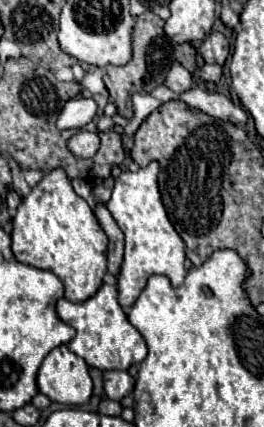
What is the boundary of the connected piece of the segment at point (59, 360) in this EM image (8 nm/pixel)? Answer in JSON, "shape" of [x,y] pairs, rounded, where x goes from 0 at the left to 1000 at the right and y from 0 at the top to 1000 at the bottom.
{"shape":[[[250,808],[197,817],[144,864],[152,920],[212,944],[318,948],[348,930],[348,888],[333,855]]]}

